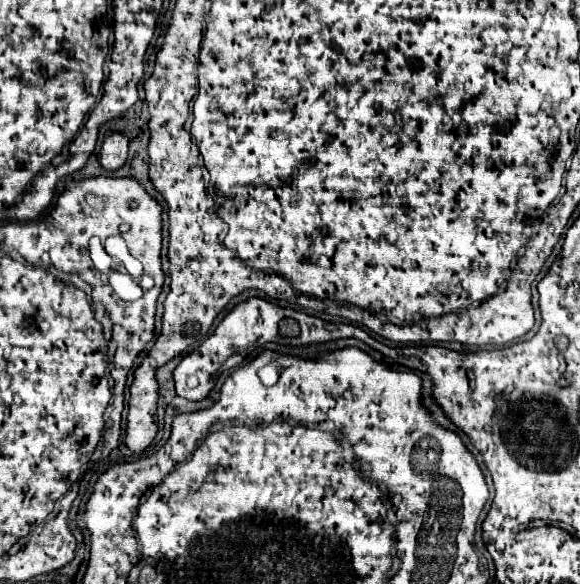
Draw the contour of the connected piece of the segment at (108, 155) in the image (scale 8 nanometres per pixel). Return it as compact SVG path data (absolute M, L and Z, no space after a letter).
M119 131L111 133L103 141L103 147L101 147L101 153L99 153L101 165L107 171L115 171L115 169L123 167L123 163L127 159L127 145L129 145L129 139L123 133L119 133Z

